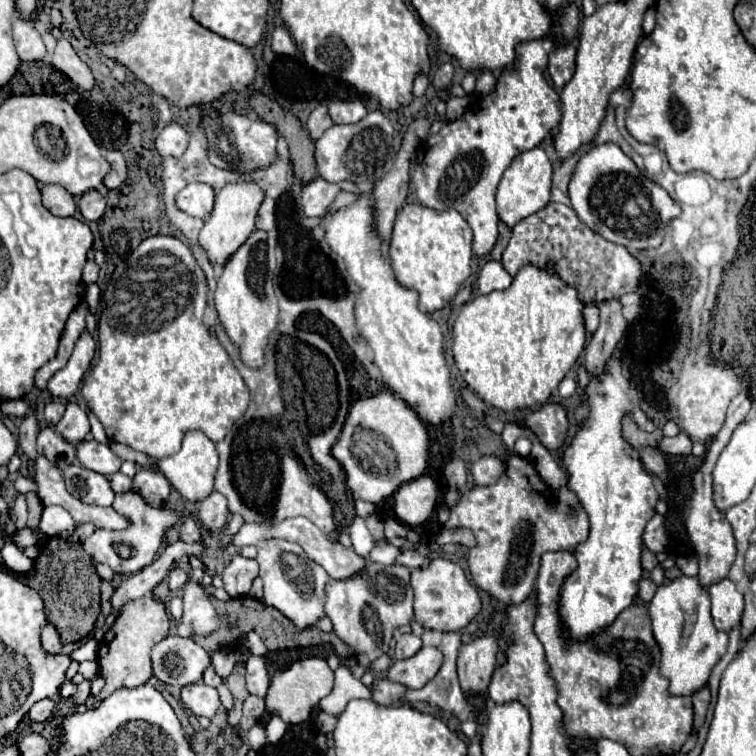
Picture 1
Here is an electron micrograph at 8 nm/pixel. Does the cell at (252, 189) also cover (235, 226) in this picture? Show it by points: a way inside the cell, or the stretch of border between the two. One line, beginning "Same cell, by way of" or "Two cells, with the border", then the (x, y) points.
Same cell, by way of (234, 208)

